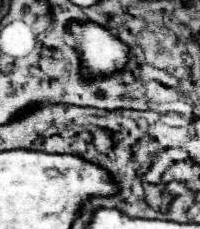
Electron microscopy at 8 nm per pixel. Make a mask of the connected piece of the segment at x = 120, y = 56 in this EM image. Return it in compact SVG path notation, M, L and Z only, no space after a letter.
M71 19L67 23L67 33L73 37L73 47L79 55L83 79L105 79L125 69L129 61L129 47L109 29L93 21Z

